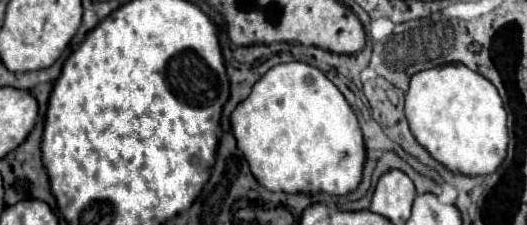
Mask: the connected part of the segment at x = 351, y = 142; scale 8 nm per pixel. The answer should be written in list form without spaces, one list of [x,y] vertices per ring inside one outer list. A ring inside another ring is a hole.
[[[288,62],[268,70],[230,120],[252,174],[268,190],[348,194],[362,180],[366,148],[358,118],[342,92],[310,64]]]

